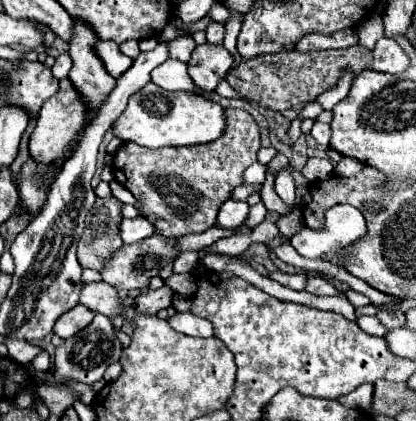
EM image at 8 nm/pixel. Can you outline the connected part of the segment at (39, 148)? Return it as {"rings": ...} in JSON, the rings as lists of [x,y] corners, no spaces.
{"rings":[[[65,79],[59,83],[59,91],[49,97],[43,107],[41,107],[41,115],[37,119],[37,125],[31,133],[29,139],[29,155],[37,161],[37,163],[49,163],[53,159],[59,159],[67,153],[69,143],[83,131],[85,127],[85,103],[81,101],[81,95],[73,89],[71,81]]]}

